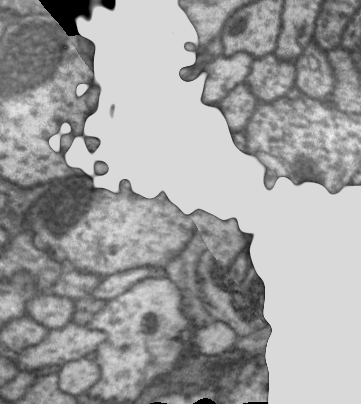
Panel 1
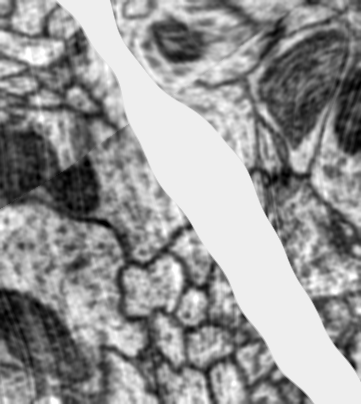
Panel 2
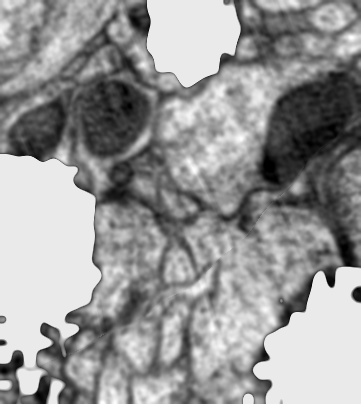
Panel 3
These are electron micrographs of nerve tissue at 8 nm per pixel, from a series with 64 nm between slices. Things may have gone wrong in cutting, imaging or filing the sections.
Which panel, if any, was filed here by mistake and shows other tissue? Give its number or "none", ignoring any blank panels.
none

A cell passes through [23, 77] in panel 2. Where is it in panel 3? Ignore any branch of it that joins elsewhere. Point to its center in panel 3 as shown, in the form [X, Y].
[314, 43]

